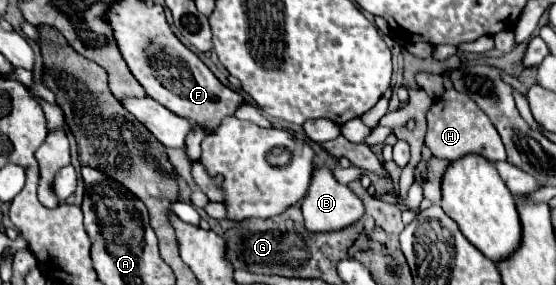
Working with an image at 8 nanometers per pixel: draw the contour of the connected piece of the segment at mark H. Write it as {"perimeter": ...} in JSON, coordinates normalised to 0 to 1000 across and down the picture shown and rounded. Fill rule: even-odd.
{"perimeter":[[[806,309],[795,344],[781,351],[766,414],[770,414],[766,512],[777,526],[781,547],[827,561],[842,540],[860,540],[881,568],[892,568],[896,554],[910,561],[910,526],[888,435],[878,421],[871,393],[863,393],[863,379],[838,330],[827,330],[817,309]]]}

